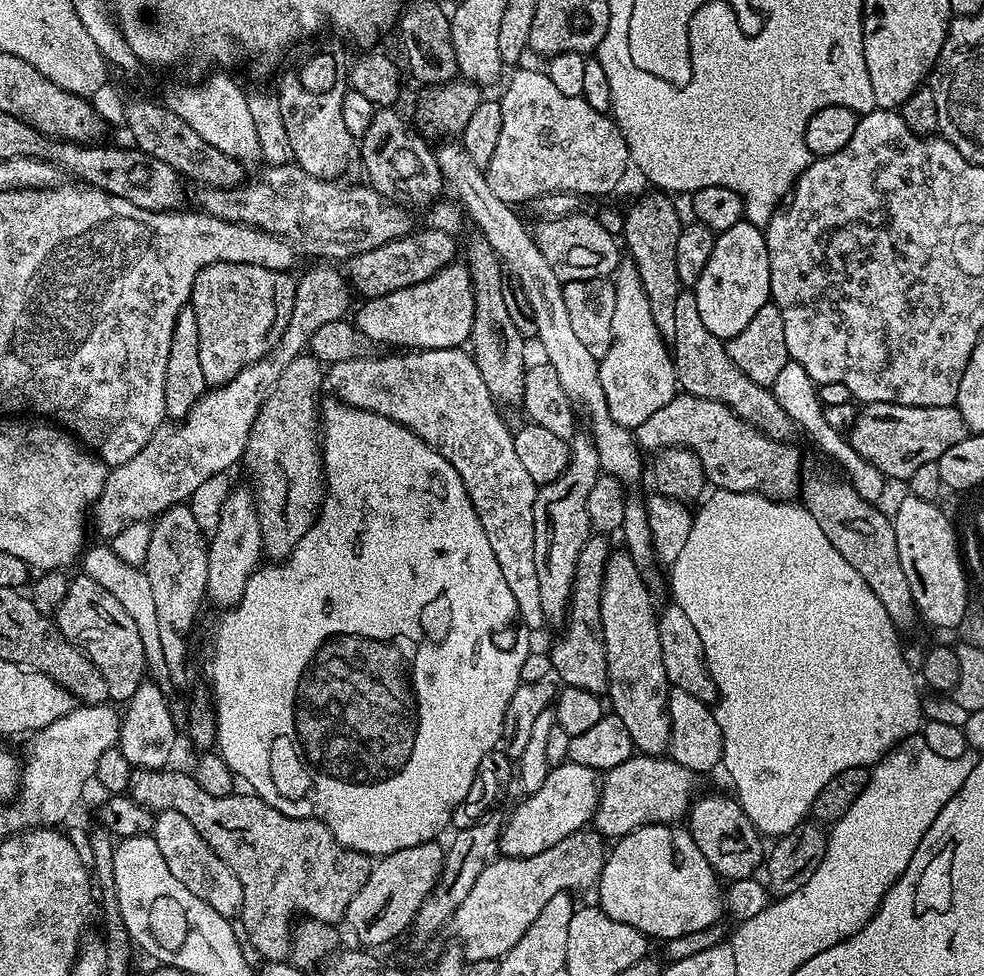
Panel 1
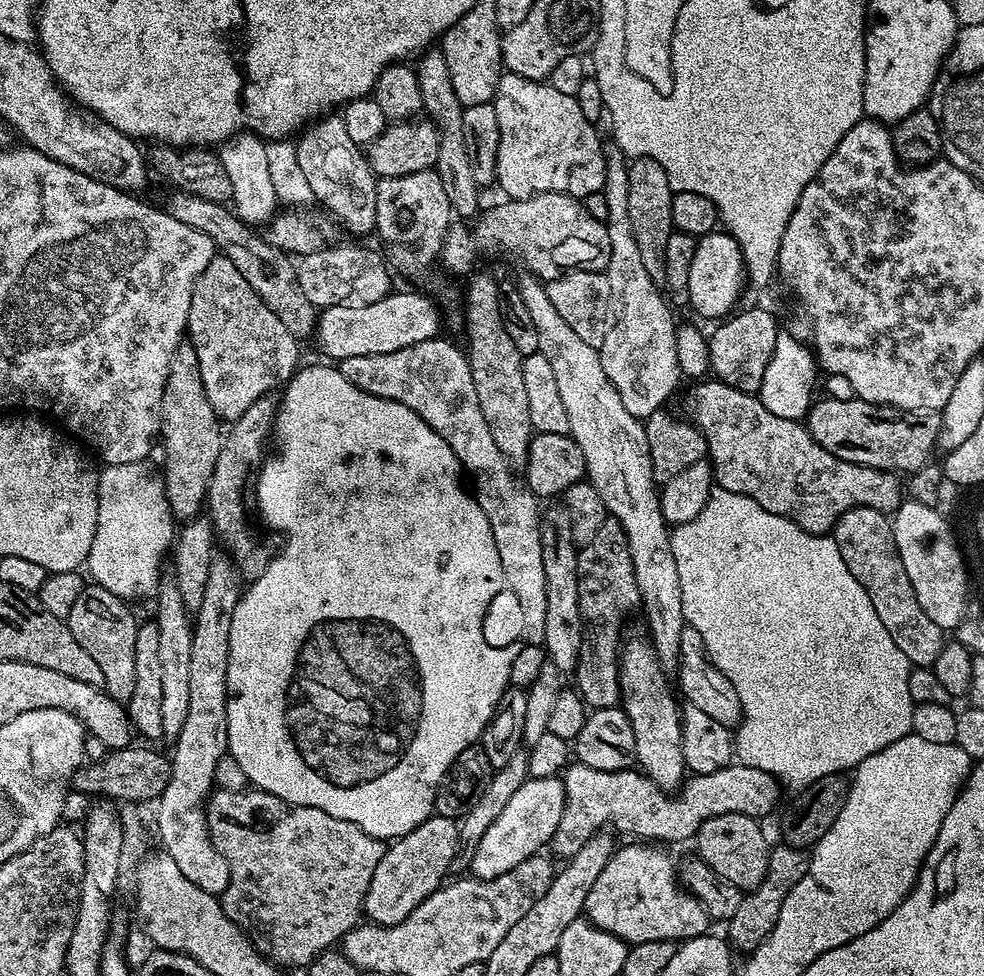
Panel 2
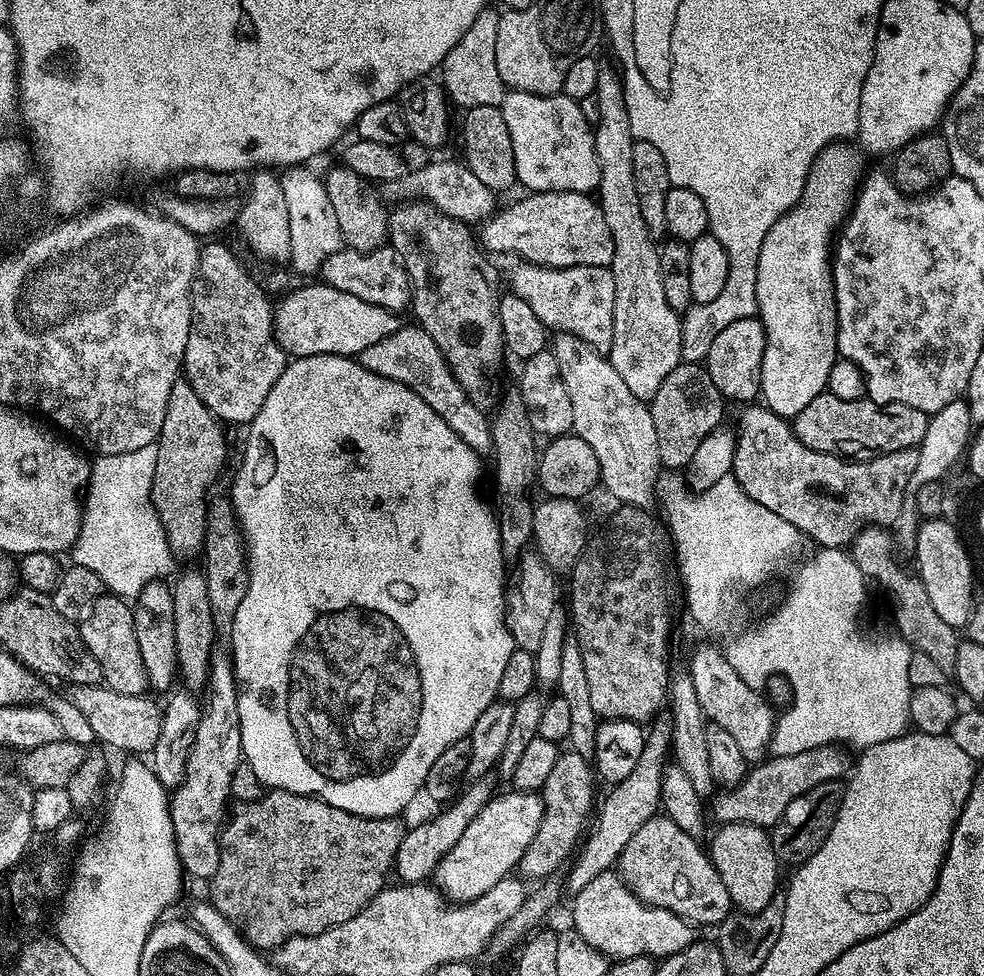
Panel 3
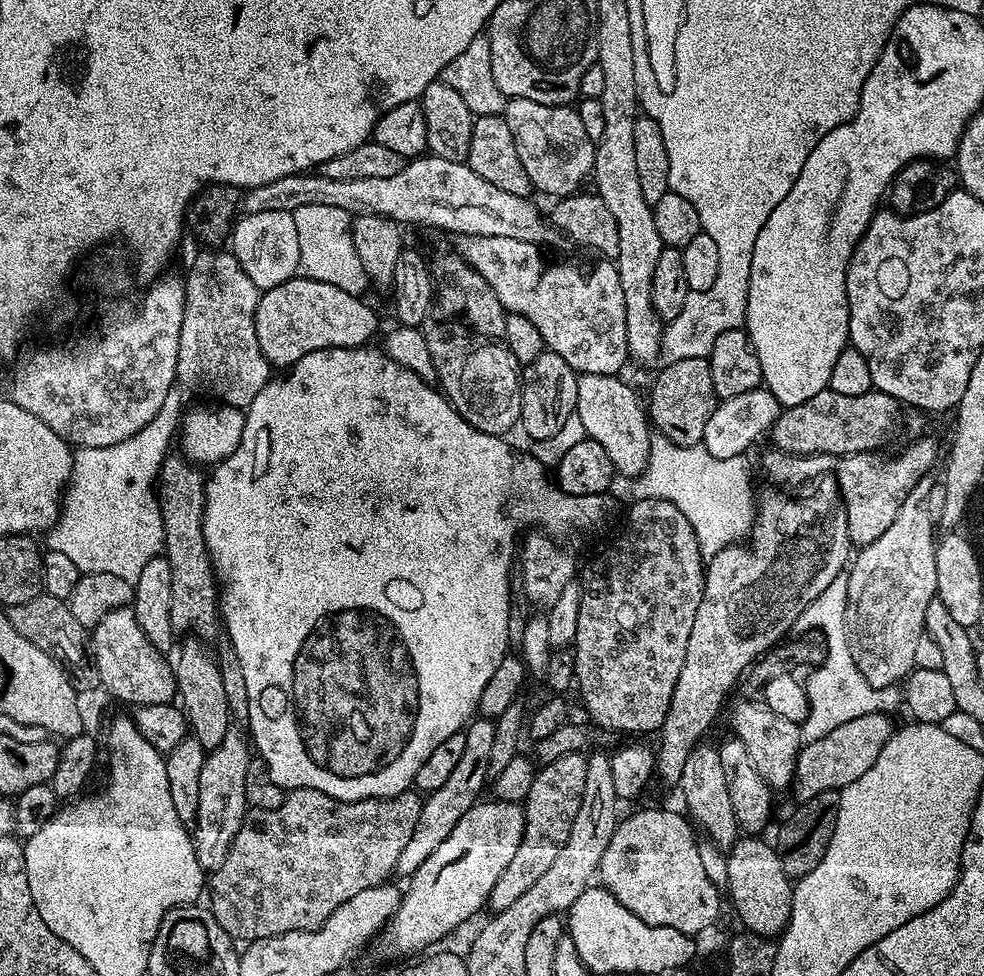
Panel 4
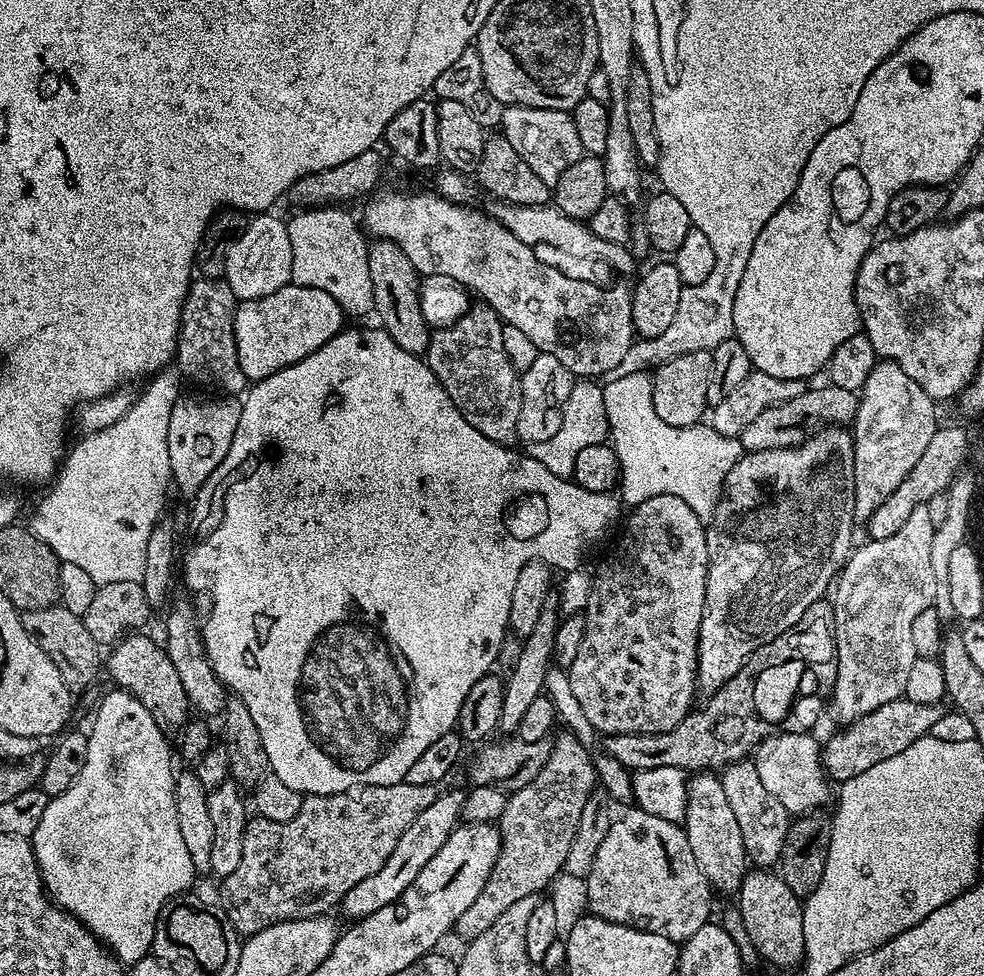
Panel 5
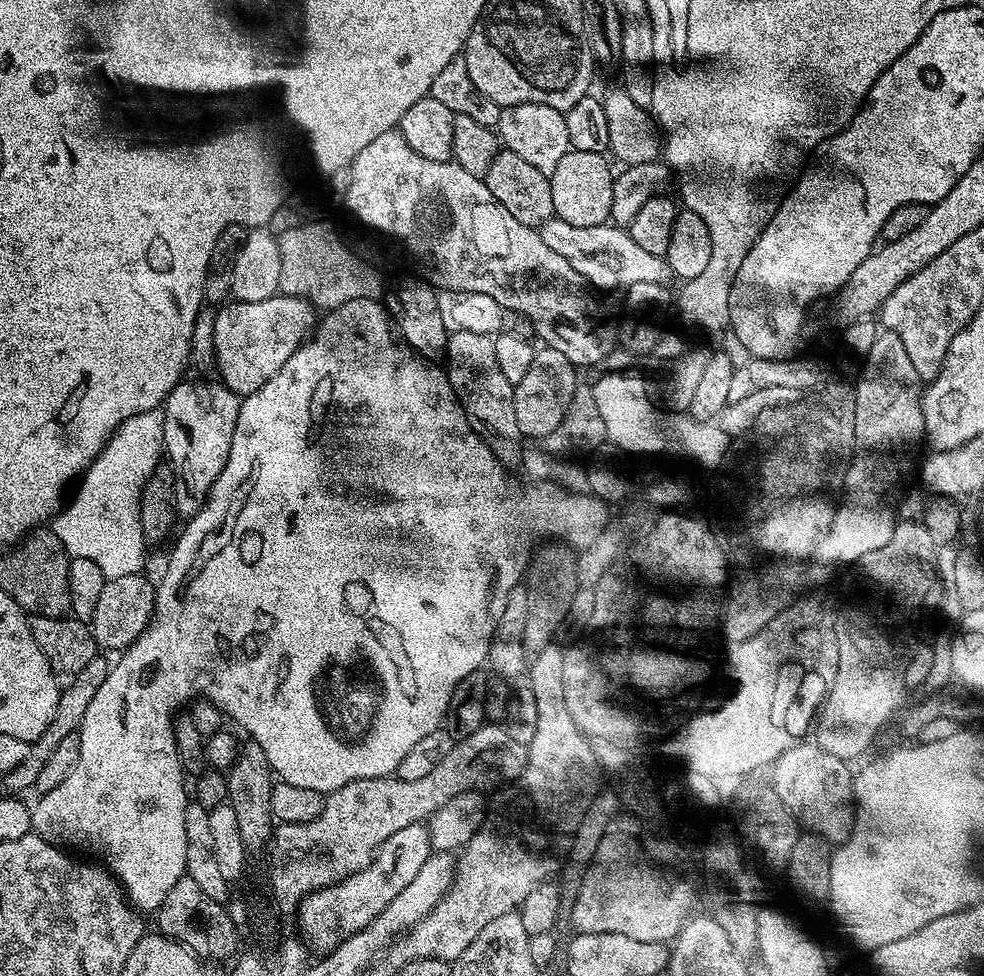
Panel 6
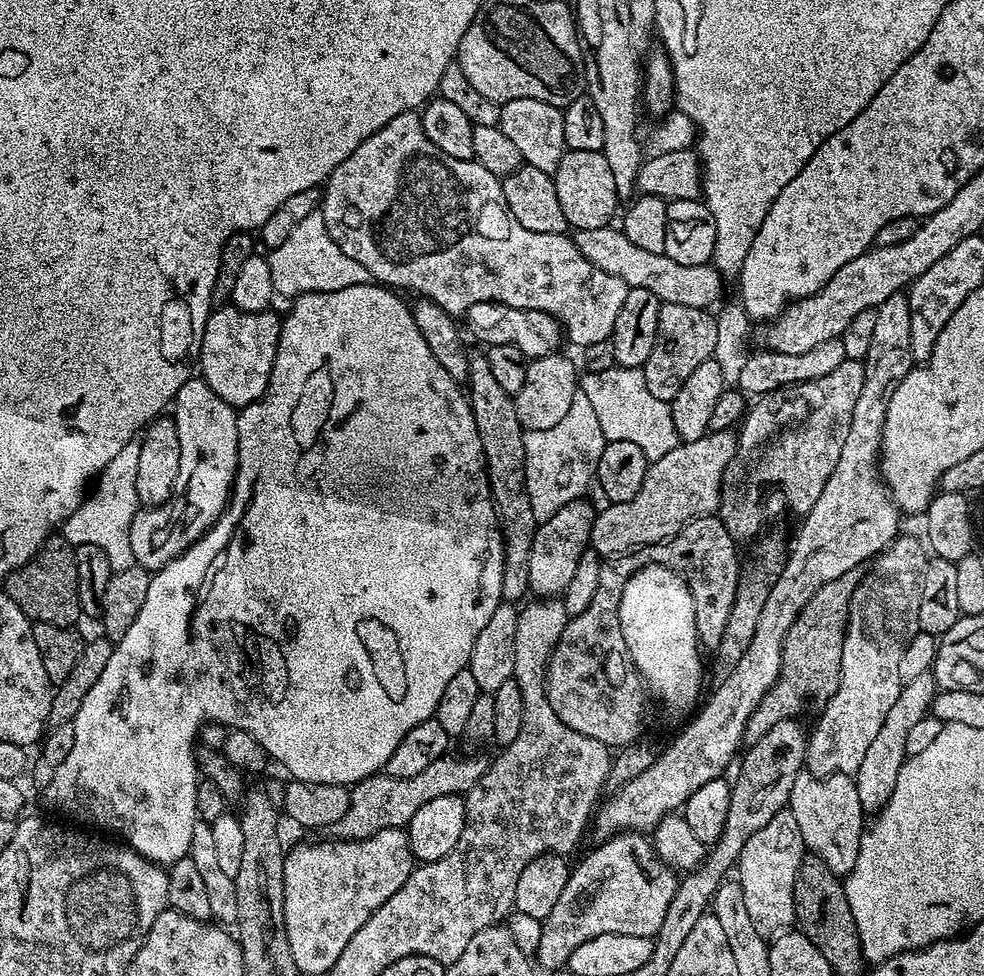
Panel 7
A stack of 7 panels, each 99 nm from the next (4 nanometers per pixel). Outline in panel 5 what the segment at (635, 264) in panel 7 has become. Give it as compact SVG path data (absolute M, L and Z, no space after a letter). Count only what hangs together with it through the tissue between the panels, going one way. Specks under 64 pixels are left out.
M500 202L495 207L496 221L506 226L506 230L510 230L510 234L514 234L518 242L526 242L531 248L537 250L549 248L556 256L549 255L548 264L570 278L608 286L615 281L612 280L615 276L620 276L632 268L634 256L625 245L606 242L606 238L598 238L587 223L564 216L551 203L518 206Z

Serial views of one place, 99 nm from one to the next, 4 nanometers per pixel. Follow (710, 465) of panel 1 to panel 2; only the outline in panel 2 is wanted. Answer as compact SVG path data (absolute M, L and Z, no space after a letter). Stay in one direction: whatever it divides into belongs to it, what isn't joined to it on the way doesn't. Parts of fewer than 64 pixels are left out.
M715 378L695 384L698 385L688 398L687 415L706 438L712 475L723 491L754 498L754 502L770 510L770 514L778 514L782 518L792 520L799 528L816 536L831 533L841 516L855 508L873 508L885 514L892 514L900 507L902 480L897 473L888 472L885 468L871 468L846 462L830 454L830 450L822 450L822 446L814 442L814 438L801 421L778 418L778 414L770 414L759 395L743 392Z

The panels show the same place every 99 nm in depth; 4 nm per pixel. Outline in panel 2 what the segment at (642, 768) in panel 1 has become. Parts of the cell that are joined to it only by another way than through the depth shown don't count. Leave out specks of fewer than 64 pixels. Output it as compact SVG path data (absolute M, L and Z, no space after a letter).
M572 762L564 769L562 779L564 813L562 822L558 822L558 830L554 830L552 835L550 848L563 858L571 858L575 852L582 850L591 836L607 829L604 828L607 824L613 824L620 832L637 832L640 835L637 837L652 842L669 840L676 844L679 840L691 841L704 822L722 814L765 818L775 810L782 790L781 782L766 770L739 762L710 774L689 775L675 794L664 792L640 770L607 772Z

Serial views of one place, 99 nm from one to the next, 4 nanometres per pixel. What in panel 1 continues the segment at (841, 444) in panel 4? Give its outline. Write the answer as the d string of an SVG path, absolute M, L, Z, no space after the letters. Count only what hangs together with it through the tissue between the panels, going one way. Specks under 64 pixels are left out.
M874 402L864 404L857 411L856 421L847 429L846 439L867 464L873 464L889 481L906 482L914 470L926 466L926 462L940 460L950 446L958 446L958 442L962 442L967 435L967 424L955 406L906 406L894 402Z

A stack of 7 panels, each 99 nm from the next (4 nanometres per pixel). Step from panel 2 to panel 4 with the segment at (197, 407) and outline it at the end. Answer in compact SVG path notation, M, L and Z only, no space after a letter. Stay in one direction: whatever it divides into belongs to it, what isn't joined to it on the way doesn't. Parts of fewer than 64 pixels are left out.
M169 454L164 459L158 477L158 503L164 527L163 555L167 556L174 578L174 602L170 602L170 622L173 629L180 628L205 642L215 641L218 635L218 581L208 554L204 537L204 485L206 476L197 465L180 454Z

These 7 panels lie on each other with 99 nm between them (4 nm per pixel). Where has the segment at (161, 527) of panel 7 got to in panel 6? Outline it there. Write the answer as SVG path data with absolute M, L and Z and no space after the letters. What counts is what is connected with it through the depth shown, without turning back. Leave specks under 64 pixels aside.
M191 378L181 380L164 399L164 452L166 460L172 463L176 511L181 517L196 515L201 504L208 499L208 492L218 474L222 474L222 466L226 466L226 458L230 454L240 402L241 397L233 394L224 384L207 384L204 380Z

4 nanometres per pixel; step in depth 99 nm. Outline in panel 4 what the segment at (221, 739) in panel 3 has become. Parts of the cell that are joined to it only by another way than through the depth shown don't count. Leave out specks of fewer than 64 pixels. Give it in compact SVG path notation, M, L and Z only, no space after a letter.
M229 730L220 745L204 757L202 778L198 778L198 814L191 837L198 862L206 870L218 869L226 862L230 846L244 821L244 813L249 811L246 798L246 778L250 775L248 748L250 752L245 733L243 736L236 730Z

